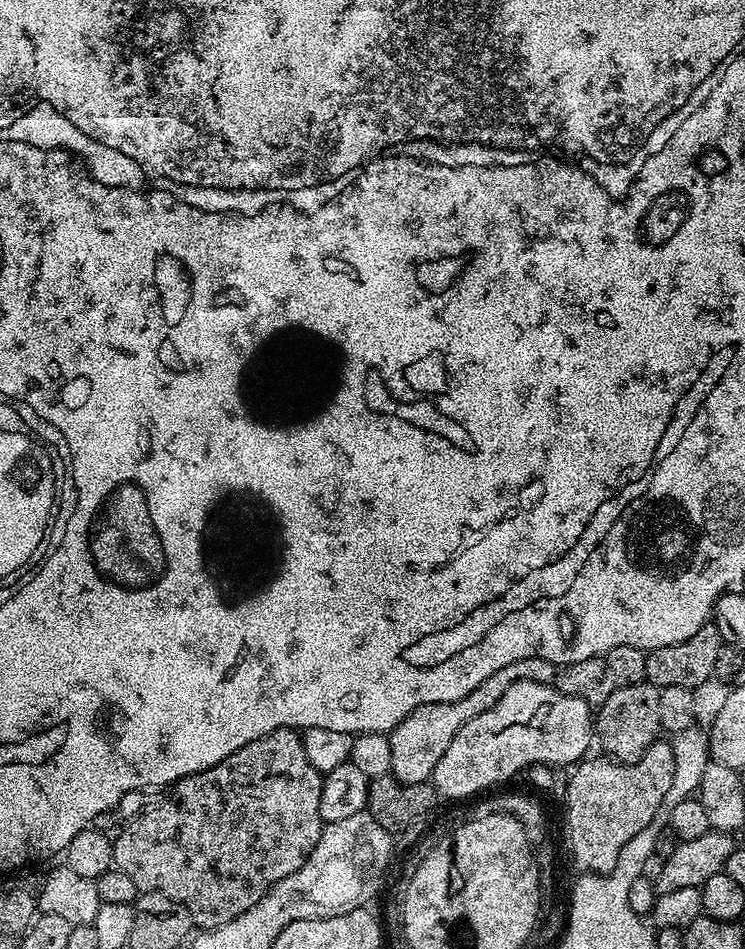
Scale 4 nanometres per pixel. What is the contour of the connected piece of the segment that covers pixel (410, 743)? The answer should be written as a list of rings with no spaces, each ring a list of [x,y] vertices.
[[[522,658],[518,662],[510,662],[510,666],[502,666],[495,674],[490,674],[486,682],[478,682],[470,694],[466,694],[460,700],[454,702],[438,702],[418,706],[398,726],[387,733],[390,746],[391,775],[401,784],[422,784],[432,779],[434,766],[438,766],[438,758],[446,754],[446,746],[454,742],[454,734],[470,722],[470,718],[478,718],[478,714],[486,714],[514,682],[538,682],[539,684],[551,685],[555,681],[557,665],[552,664],[546,658]]]

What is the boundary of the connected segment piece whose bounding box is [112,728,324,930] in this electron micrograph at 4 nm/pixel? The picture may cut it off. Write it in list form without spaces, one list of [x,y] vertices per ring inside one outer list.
[[[279,728],[254,742],[250,742],[246,746],[242,746],[238,750],[234,750],[234,754],[230,754],[222,762],[177,780],[171,789],[171,792],[173,792],[168,804],[154,809],[153,812],[146,813],[145,816],[138,817],[125,832],[120,830],[115,833],[112,840],[113,865],[118,870],[122,870],[122,874],[128,875],[140,892],[166,894],[166,898],[174,898],[174,902],[186,906],[186,910],[190,910],[192,915],[193,925],[199,926],[204,930],[217,928],[234,918],[238,918],[238,914],[248,912],[250,906],[258,903],[278,881],[290,874],[294,874],[294,870],[300,868],[300,865],[303,864],[304,859],[308,857],[309,852],[311,852],[312,847],[316,845],[320,837],[320,829],[322,827],[320,799],[322,798],[323,789],[324,776],[310,766],[310,762],[306,758],[306,750],[304,749],[301,733],[291,728]]]

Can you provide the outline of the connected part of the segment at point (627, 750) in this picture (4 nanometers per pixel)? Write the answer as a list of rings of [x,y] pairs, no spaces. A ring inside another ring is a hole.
[[[647,682],[622,686],[622,690],[614,690],[614,694],[610,694],[610,698],[599,705],[594,716],[594,736],[598,744],[612,755],[611,759],[615,763],[637,764],[642,754],[646,754],[646,750],[650,750],[650,746],[661,735],[660,691]]]

